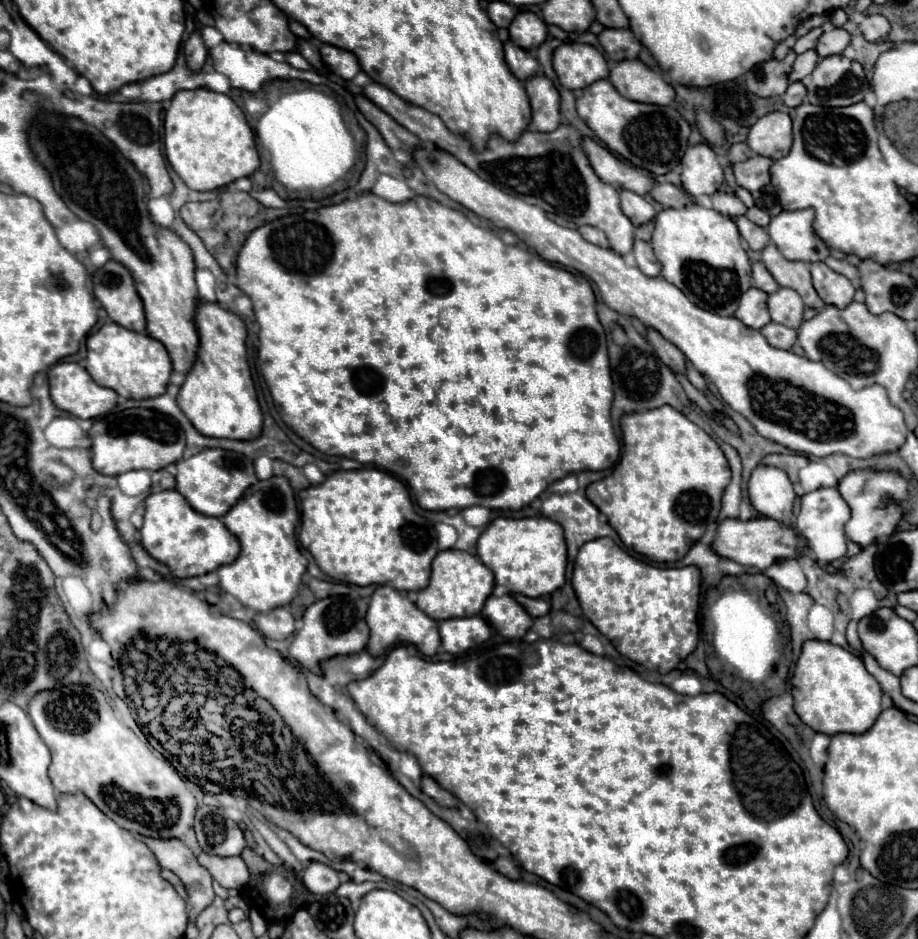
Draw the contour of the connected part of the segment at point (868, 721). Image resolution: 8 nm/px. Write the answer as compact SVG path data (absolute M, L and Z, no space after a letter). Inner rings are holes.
M808 640L796 662L792 676L794 710L804 724L814 732L834 736L836 732L866 732L882 712L882 688L874 676L868 674L864 662L832 642Z

